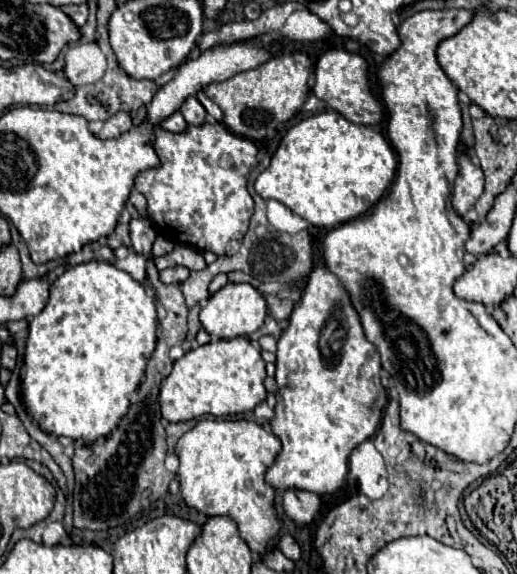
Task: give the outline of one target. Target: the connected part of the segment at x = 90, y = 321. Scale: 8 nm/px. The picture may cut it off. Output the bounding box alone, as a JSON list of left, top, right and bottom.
[21,261,157,445]

